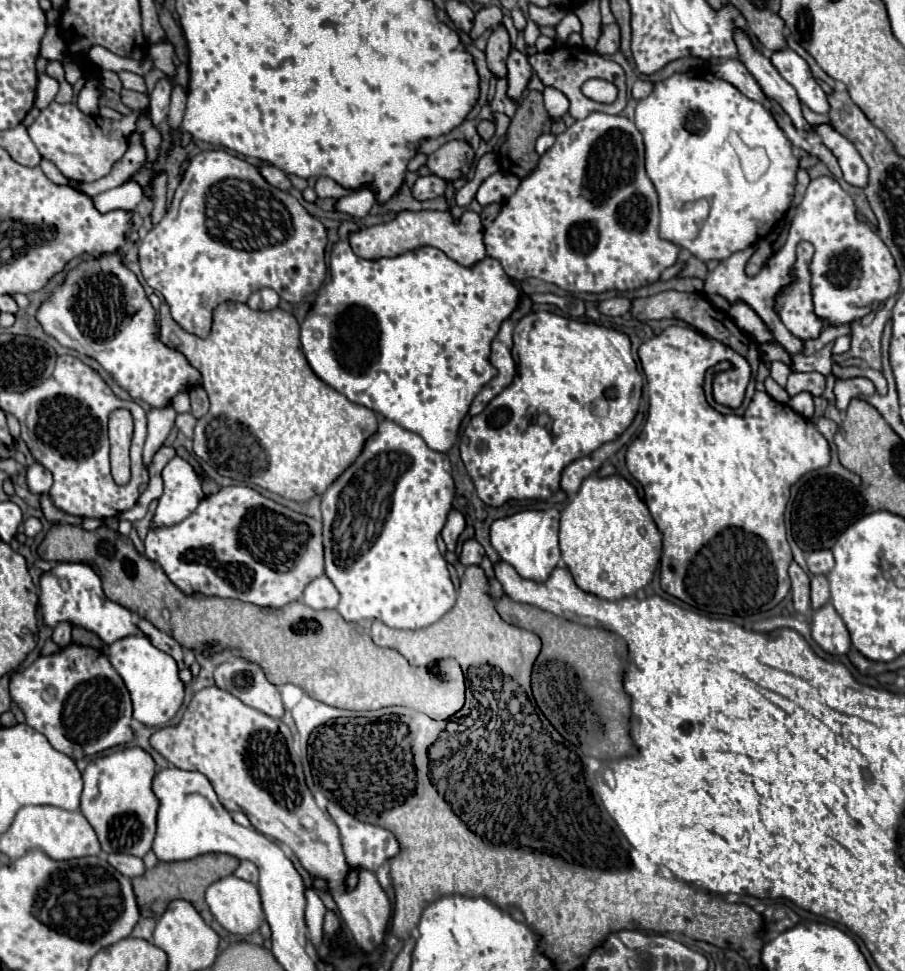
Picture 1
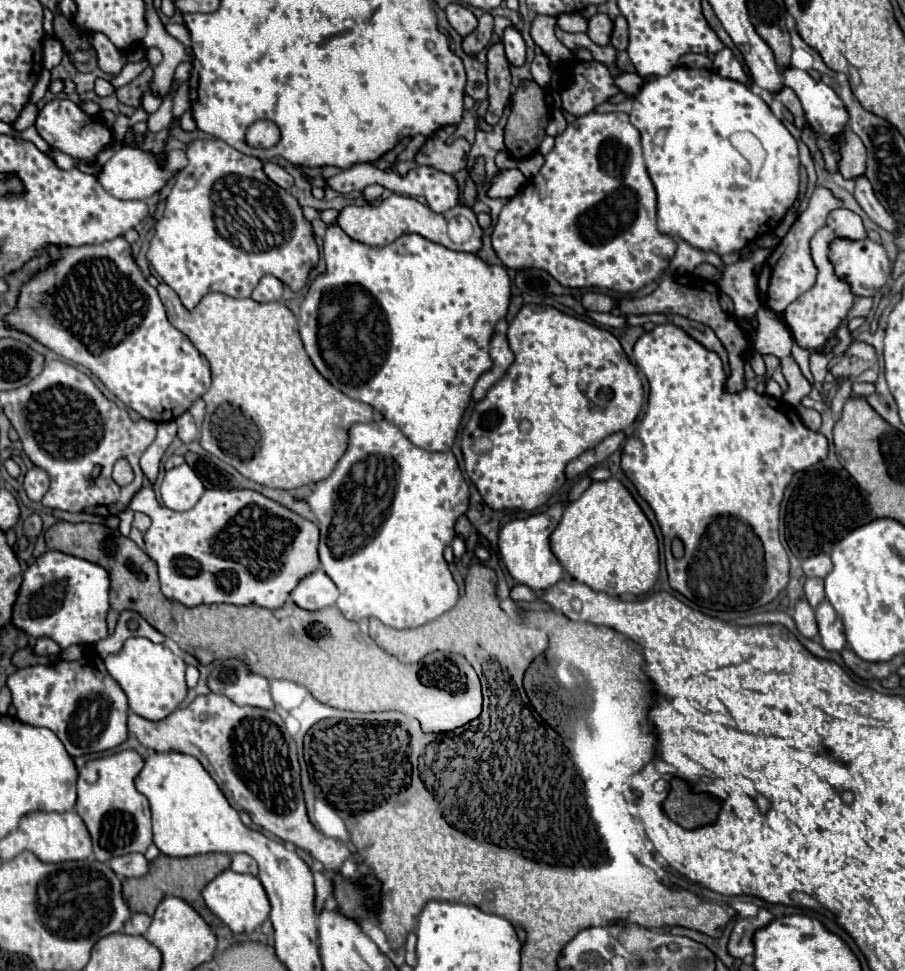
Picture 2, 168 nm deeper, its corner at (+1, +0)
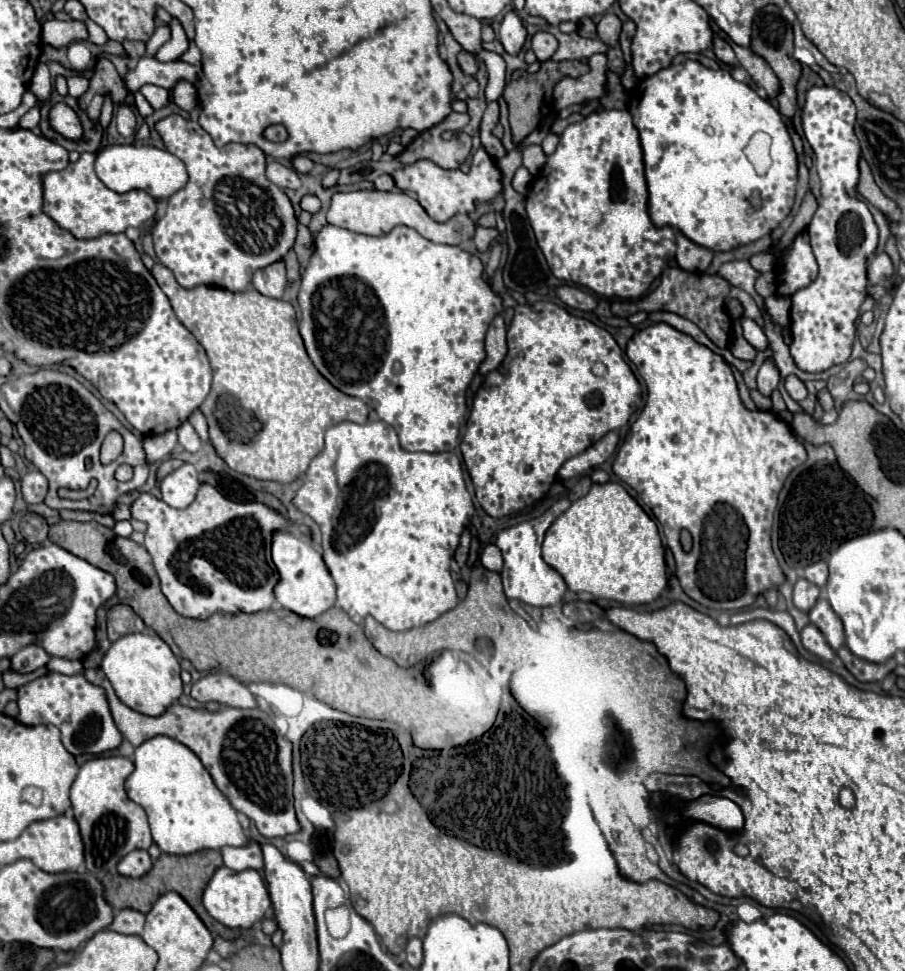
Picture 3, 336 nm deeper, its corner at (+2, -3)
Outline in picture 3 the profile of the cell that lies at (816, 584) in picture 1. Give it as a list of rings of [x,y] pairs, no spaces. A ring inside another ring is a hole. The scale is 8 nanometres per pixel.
[[[803,578],[797,580],[797,584],[793,588],[793,604],[799,610],[809,612],[815,606],[815,602],[817,602],[819,596],[821,596],[821,588],[819,586],[815,586],[815,584],[811,584],[811,582],[803,580]]]

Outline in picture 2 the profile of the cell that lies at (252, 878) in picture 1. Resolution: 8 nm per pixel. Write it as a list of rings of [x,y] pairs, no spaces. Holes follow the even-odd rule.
[[[234,853],[232,855],[230,869],[236,871],[236,873],[250,873],[250,875],[256,875],[258,873],[256,861],[250,855],[246,855],[246,853]]]

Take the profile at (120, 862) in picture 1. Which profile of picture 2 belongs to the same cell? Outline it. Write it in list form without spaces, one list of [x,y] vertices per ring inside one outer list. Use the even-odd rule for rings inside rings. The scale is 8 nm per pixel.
[[[130,853],[110,859],[110,867],[120,877],[142,877],[148,871],[148,861],[142,853]]]

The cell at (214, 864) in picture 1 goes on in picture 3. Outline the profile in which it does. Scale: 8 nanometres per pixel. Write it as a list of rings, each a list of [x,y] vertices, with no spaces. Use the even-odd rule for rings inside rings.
[[[201,850],[197,854],[189,854],[189,856],[171,856],[171,854],[161,854],[159,860],[155,860],[153,868],[141,876],[141,878],[125,878],[125,876],[107,876],[103,878],[105,882],[105,898],[107,902],[115,908],[115,910],[139,910],[143,914],[147,914],[151,910],[151,906],[155,904],[155,900],[159,898],[159,894],[167,894],[167,892],[177,892],[185,898],[185,902],[197,912],[197,916],[203,920],[207,916],[207,910],[201,904],[201,894],[203,888],[207,884],[207,880],[213,876],[213,872],[223,866],[223,858],[219,850]]]

